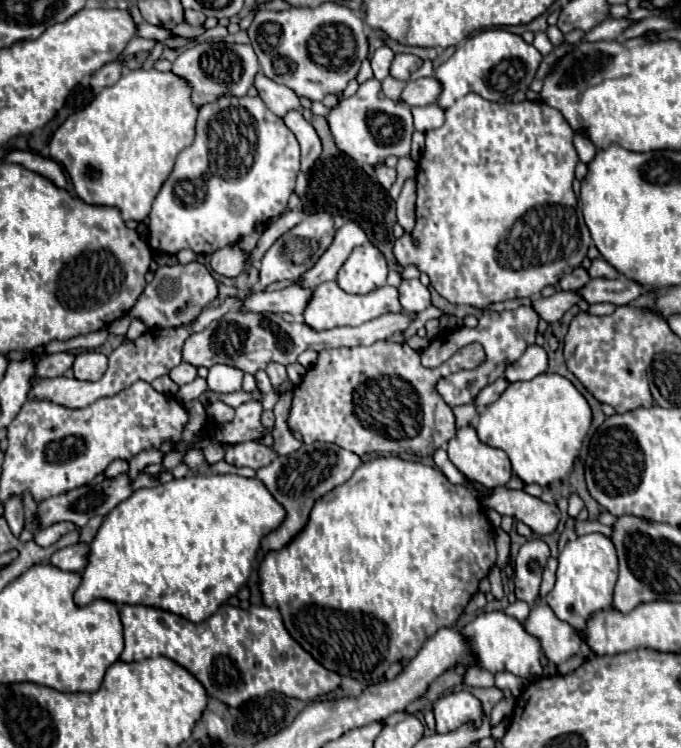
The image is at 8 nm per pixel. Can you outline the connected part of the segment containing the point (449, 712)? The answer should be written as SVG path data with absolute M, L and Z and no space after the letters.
M468 690L450 692L440 696L434 702L434 716L436 716L436 732L452 732L460 728L464 722L480 722L482 718L482 704L474 698Z

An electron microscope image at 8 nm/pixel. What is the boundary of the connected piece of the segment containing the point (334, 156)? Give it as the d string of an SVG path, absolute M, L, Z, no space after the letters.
M314 116L312 126L322 140L322 148L324 148L322 156L326 160L320 158L318 164L312 168L310 178L308 178L310 184L308 184L308 190L304 194L302 208L306 212L328 212L330 216L338 214L346 220L358 222L366 230L366 236L370 238L370 242L386 256L388 268L402 272L402 268L398 266L398 262L392 256L392 244L394 244L392 226L396 222L394 200L386 194L386 190L382 190L382 186L372 176L368 176L360 168L352 168L352 160L346 160L344 154L338 154L338 148L334 144L334 138L330 134L330 128L328 128L328 122L324 116Z

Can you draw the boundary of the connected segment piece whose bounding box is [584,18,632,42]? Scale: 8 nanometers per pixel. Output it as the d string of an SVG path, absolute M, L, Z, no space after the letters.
M626 18L620 20L604 20L602 24L598 24L594 30L590 30L590 34L584 36L586 42L598 42L598 40L616 40L622 36L622 30L628 28L632 22Z

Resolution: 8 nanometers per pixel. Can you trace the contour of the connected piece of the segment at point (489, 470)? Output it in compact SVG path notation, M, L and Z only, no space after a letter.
M464 426L448 442L450 462L468 478L486 488L504 486L510 476L510 460L498 450L482 444L472 426Z

